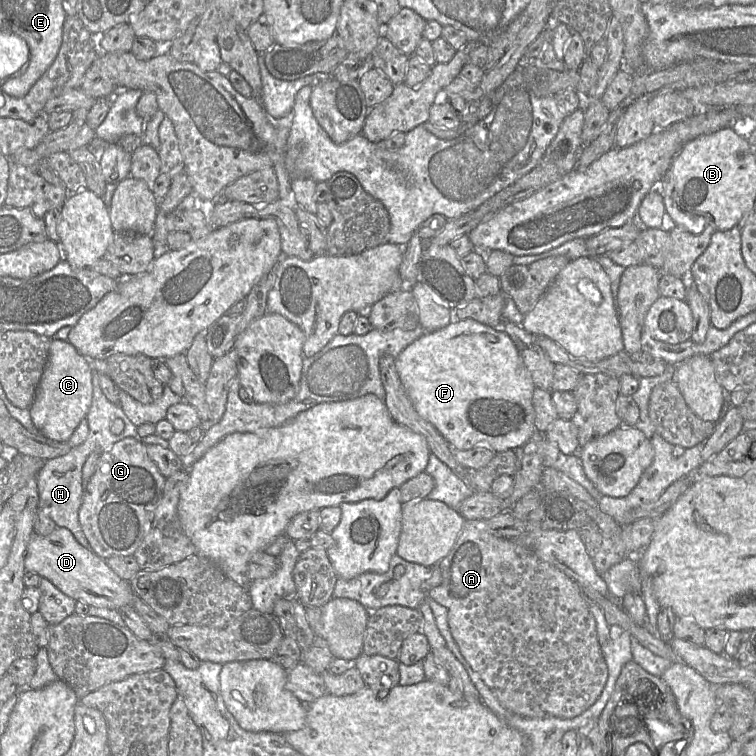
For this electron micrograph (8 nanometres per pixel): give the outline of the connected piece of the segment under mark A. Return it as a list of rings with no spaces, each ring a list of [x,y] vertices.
[[[480,520],[464,522],[454,546],[439,562],[438,567],[441,570],[442,582],[428,592],[428,597],[447,609],[449,628],[461,654],[504,708],[528,718],[552,716],[570,719],[581,715],[597,701],[608,678],[608,667],[598,641],[596,620],[590,611],[590,606],[582,597],[581,587],[576,581],[558,568],[541,560],[533,551],[514,539],[494,536],[486,529],[485,522]]]

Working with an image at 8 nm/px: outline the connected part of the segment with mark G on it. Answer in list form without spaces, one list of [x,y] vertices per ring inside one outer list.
[[[138,437],[124,438],[100,455],[95,472],[84,485],[78,513],[81,529],[97,556],[104,560],[113,556],[133,556],[153,520],[154,512],[163,495],[165,481],[166,477],[149,458],[146,445]]]

